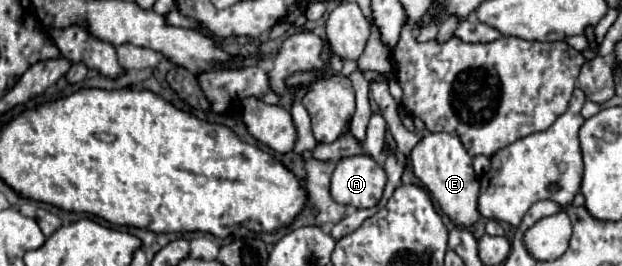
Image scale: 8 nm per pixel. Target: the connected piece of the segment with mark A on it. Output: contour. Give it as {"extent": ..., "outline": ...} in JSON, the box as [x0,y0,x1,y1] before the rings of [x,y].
{"extent":[332,155,386,209],"outline":[[[370,155],[340,159],[332,173],[332,199],[356,209],[374,207],[384,191],[386,173]]]}

